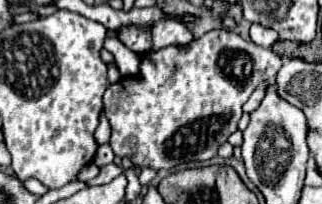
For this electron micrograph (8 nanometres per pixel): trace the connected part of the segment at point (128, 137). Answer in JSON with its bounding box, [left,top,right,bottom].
[104,30,282,168]

